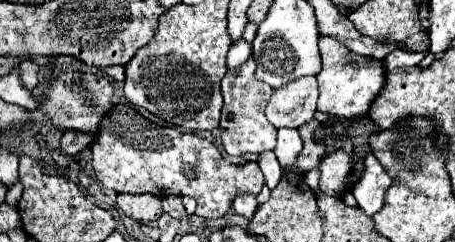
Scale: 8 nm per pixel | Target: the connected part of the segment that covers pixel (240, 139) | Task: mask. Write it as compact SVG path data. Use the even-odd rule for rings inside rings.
M249 58L237 72L227 72L221 82L223 92L223 114L219 122L219 132L223 140L223 148L229 156L245 156L259 154L275 148L277 128L265 118L265 106L273 96L273 88L255 78L255 62Z

